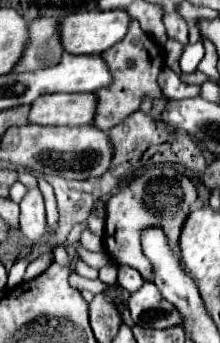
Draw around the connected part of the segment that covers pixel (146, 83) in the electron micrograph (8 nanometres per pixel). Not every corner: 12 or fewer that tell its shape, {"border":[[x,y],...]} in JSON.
{"border":[[139,28],[101,56],[113,84],[97,90],[107,132],[161,96],[161,46]]}

